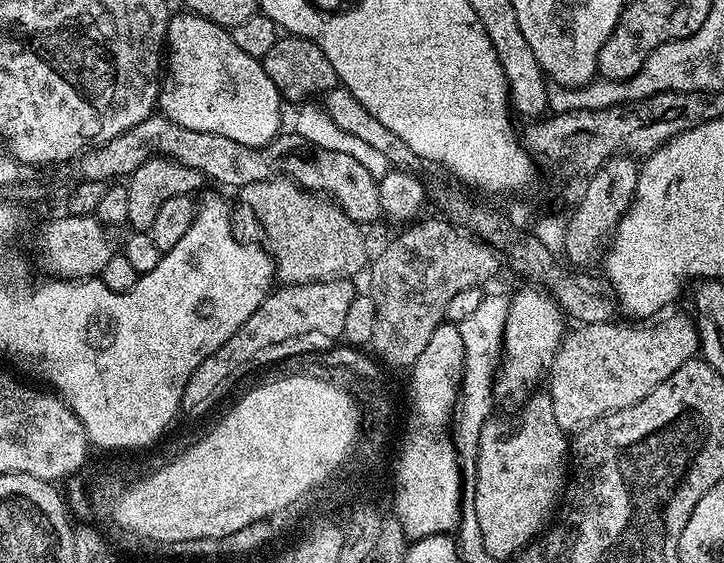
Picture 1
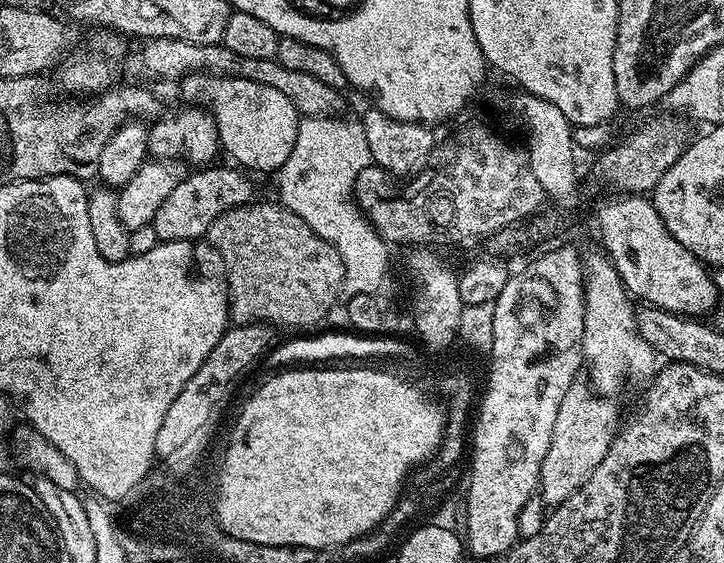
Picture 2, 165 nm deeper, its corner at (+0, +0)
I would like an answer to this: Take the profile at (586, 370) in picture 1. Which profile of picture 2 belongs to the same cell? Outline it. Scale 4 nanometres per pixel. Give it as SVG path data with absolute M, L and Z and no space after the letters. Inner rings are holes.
M577 382L566 390L562 406L558 406L558 418L554 422L554 434L550 438L550 450L542 458L538 496L545 505L558 506L570 498L594 474L598 462L606 458L606 450L612 445L618 431L620 416L611 399L594 394L587 383Z

